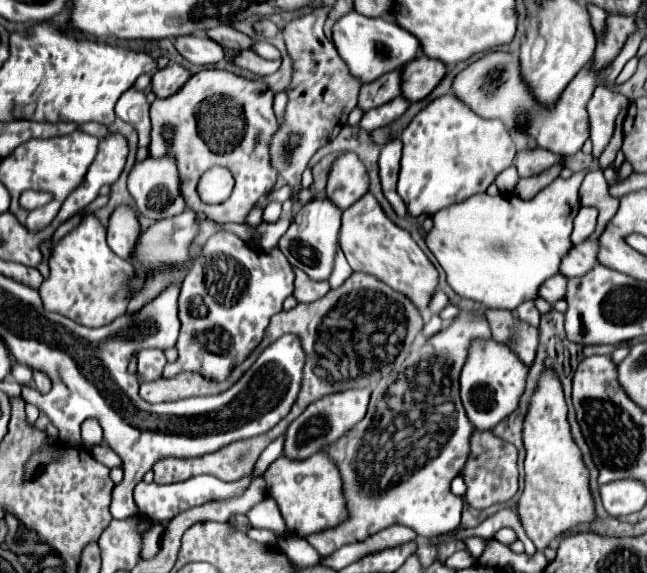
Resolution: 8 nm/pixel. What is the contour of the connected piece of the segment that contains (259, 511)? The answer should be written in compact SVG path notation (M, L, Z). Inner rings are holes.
M266 497L262 503L258 503L256 507L252 507L246 513L246 517L248 517L250 525L256 527L256 529L270 529L278 537L286 535L284 519L280 517L280 511L276 509L276 503L272 503L272 497Z

